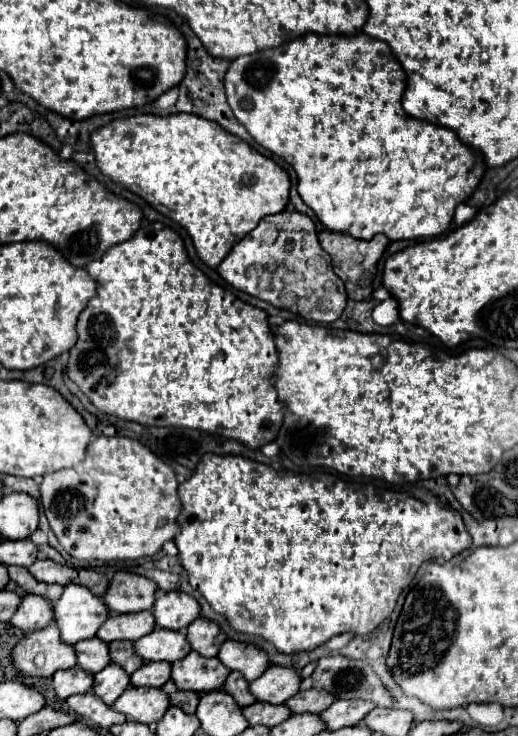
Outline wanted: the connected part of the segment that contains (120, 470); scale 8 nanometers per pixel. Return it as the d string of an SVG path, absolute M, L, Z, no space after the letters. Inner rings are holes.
M100 436L86 452L86 460L76 468L58 470L44 476L40 484L42 508L48 516L50 528L58 536L64 550L78 560L136 560L154 556L164 542L174 540L180 532L176 522L182 504L178 498L178 482L172 466L162 462L152 450L128 436Z

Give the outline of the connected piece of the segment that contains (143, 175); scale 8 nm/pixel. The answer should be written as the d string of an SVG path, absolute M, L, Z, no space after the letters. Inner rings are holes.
M136 114L118 118L92 134L92 150L98 168L114 182L148 200L158 212L176 220L192 236L198 256L216 268L236 242L256 228L260 218L278 214L290 196L290 176L274 160L256 152L238 136L222 130L220 124L194 114Z

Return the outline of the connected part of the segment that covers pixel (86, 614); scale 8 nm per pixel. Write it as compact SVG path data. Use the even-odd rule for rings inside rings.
M80 584L66 586L62 598L52 606L56 624L60 626L60 634L66 644L94 638L98 628L110 616L104 600L94 596L86 586Z

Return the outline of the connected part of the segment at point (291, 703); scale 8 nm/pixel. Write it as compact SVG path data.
M312 688L312 690L302 690L302 692L298 692L298 694L292 696L290 700L286 700L284 704L286 704L292 712L296 712L296 714L302 714L302 712L318 714L318 712L324 712L334 700L336 700L336 698L330 696L330 692Z

